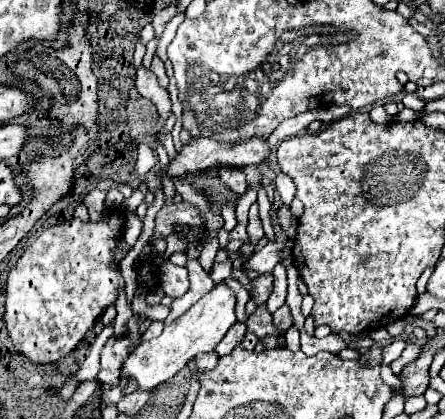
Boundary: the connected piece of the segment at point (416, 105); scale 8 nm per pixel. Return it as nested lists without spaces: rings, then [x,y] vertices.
[[[406,93],[404,97],[402,97],[402,103],[408,107],[408,109],[412,109],[412,111],[424,111],[424,107],[426,107],[426,101],[422,99],[422,97],[418,97],[418,95],[410,95],[410,93]]]

